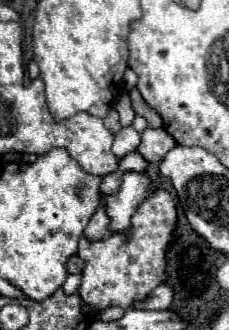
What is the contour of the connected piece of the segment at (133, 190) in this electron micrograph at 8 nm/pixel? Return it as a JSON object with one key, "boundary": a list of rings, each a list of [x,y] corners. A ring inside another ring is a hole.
{"boundary":[[[125,173],[121,189],[105,199],[107,215],[111,219],[111,231],[129,231],[131,215],[137,205],[147,197],[149,177],[145,173]]]}

